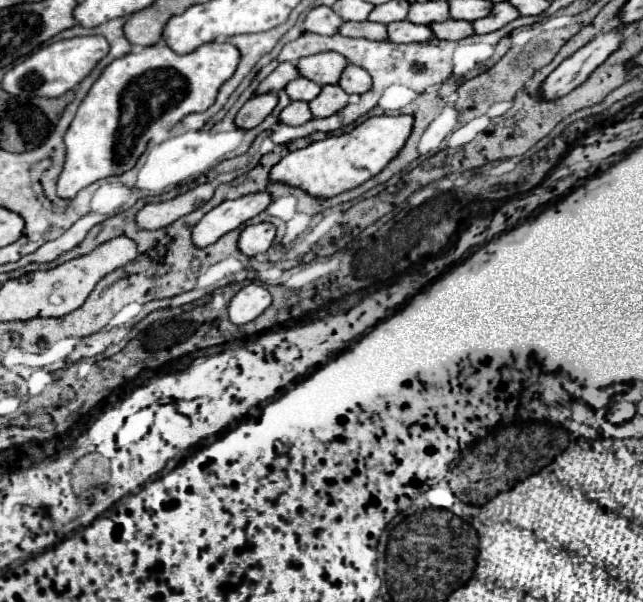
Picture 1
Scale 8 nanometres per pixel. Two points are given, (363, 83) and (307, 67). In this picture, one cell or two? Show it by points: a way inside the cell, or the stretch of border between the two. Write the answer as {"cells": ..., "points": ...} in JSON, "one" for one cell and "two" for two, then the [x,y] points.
{"cells":"two","points":[[338,84],[339,80],[341,79],[341,74],[343,73],[343,70],[345,69],[345,66],[347,66],[348,63]]}

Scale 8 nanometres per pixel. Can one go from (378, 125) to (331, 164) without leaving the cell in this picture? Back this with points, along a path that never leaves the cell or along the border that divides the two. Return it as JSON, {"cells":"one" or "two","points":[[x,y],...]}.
{"cells":"one","points":[[360,150]]}

